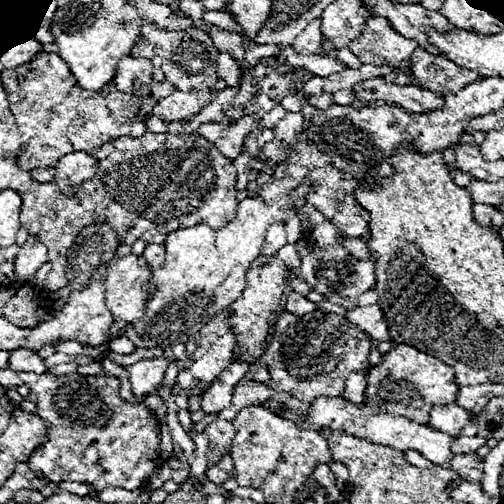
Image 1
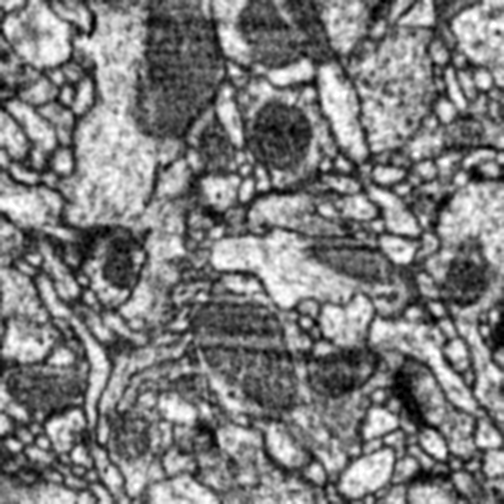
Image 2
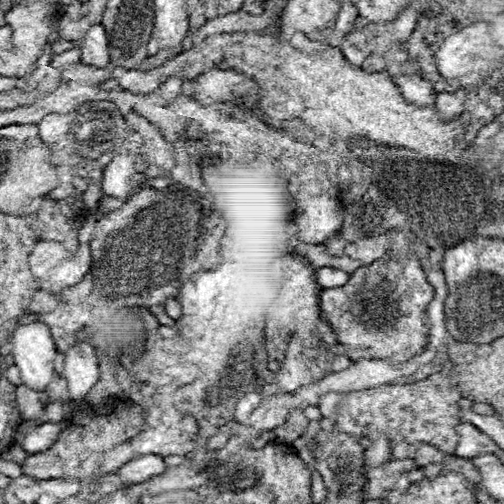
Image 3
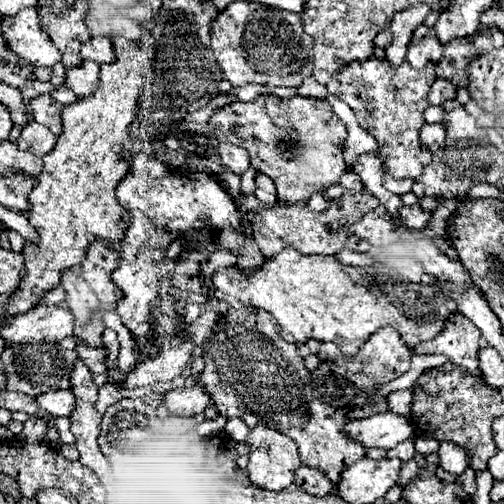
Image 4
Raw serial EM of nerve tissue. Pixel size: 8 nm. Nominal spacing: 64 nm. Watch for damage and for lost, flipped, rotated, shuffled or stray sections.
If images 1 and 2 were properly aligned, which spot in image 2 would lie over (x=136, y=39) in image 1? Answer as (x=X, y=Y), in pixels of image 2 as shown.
(x=150, y=484)

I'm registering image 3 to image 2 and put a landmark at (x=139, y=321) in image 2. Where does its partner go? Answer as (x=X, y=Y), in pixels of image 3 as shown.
(x=212, y=129)

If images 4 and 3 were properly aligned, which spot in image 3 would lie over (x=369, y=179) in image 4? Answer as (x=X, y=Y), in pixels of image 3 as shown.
(x=340, y=378)

